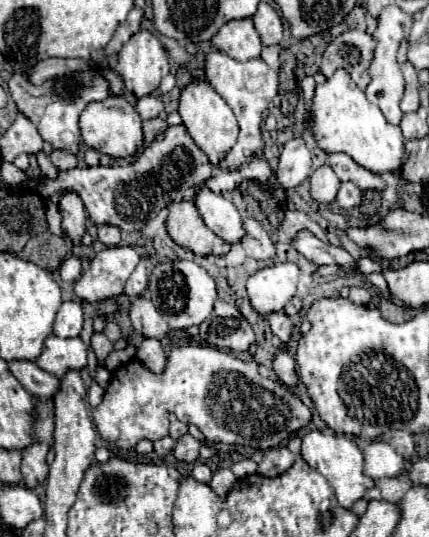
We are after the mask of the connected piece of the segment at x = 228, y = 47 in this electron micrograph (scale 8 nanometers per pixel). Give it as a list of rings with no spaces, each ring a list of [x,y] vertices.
[[[252,19],[228,21],[212,37],[212,45],[236,61],[248,61],[260,57],[262,49],[262,41]]]

